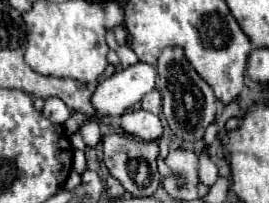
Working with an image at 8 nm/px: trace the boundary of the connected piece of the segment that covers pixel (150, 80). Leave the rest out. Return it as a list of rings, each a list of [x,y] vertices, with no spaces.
[[[135,63],[123,71],[115,71],[109,79],[99,83],[91,103],[99,117],[123,115],[125,109],[135,107],[143,95],[155,89],[157,71],[149,63]]]

